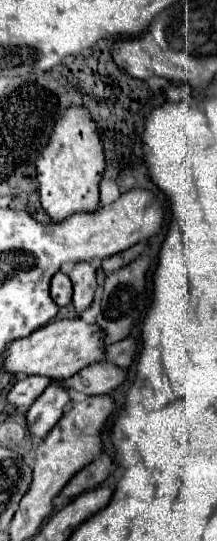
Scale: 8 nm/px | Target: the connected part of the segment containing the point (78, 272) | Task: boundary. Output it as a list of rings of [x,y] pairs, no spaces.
[[[78,262],[74,264],[74,270],[68,272],[68,278],[72,280],[74,286],[74,308],[76,308],[76,318],[92,304],[94,292],[98,288],[96,284],[96,268],[90,266],[88,262]]]

